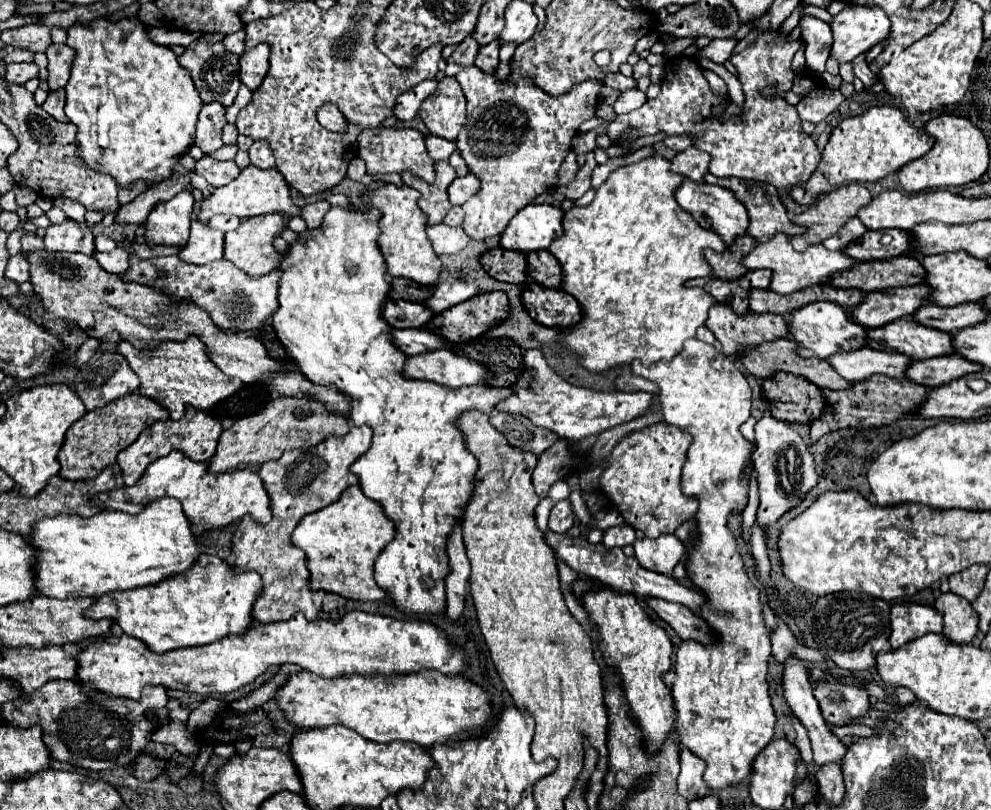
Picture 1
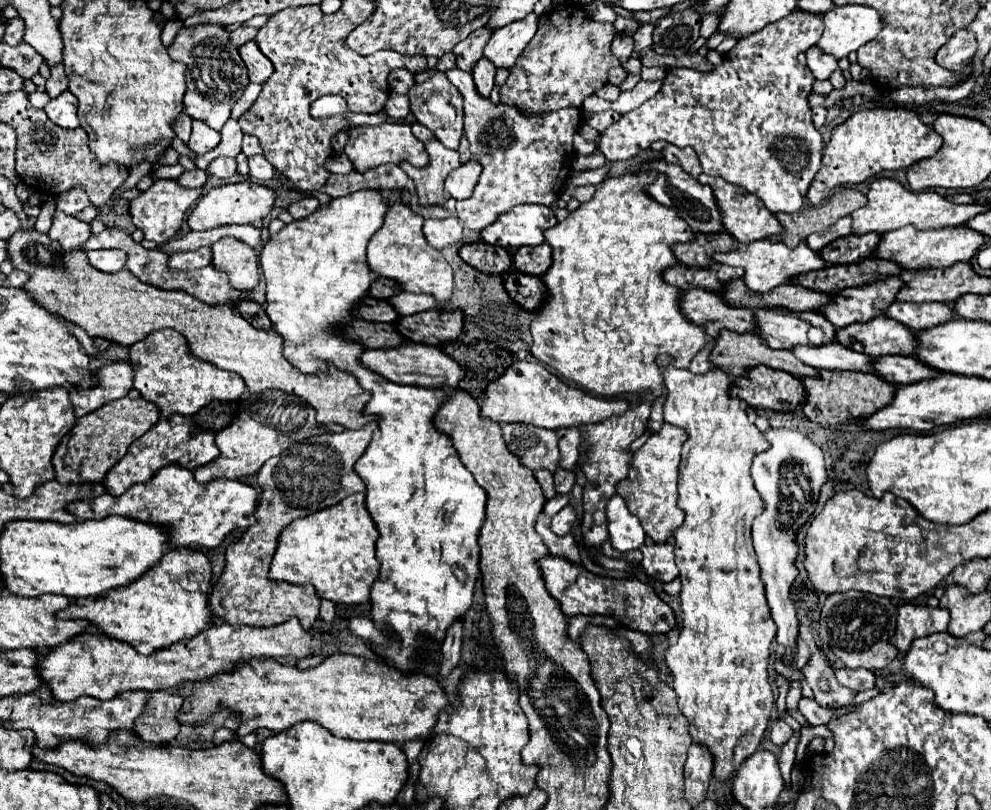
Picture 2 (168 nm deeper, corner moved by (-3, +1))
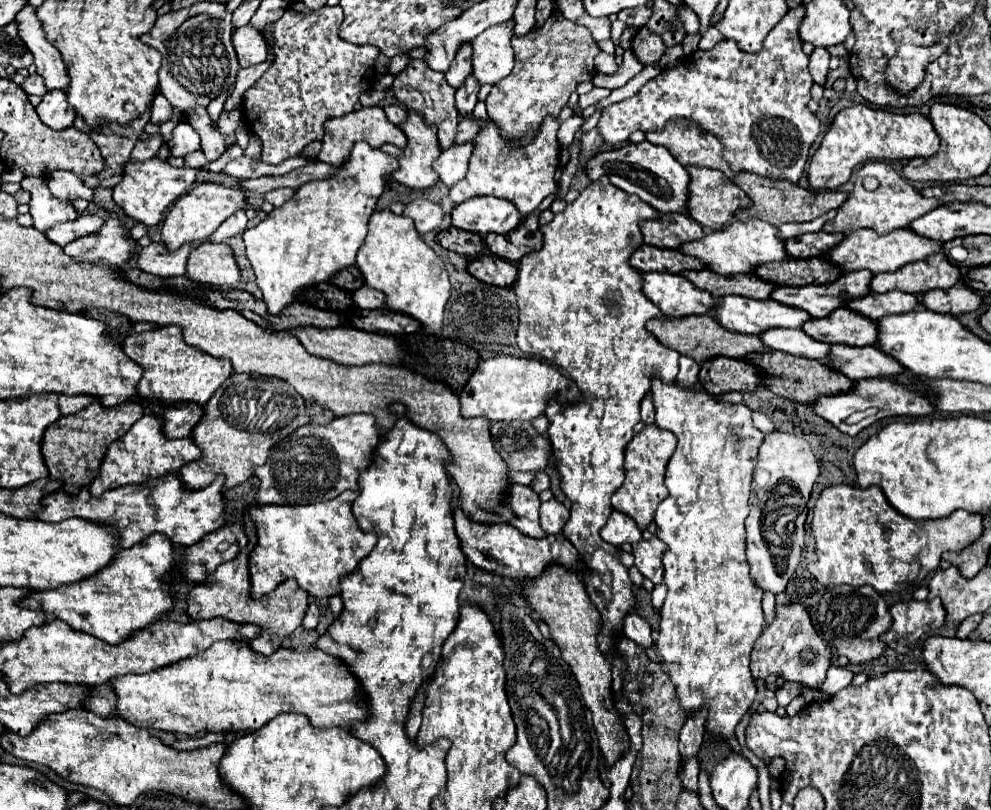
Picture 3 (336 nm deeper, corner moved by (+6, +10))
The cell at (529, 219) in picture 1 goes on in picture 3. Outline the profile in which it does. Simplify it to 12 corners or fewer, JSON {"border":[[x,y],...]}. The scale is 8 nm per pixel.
{"border":[[480,196],[456,204],[452,226],[486,236],[520,222],[514,204]]}

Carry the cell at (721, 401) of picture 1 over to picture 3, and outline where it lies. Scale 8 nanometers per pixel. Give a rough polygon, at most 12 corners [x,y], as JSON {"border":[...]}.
{"border":[[652,380],[678,446],[656,650],[730,740],[764,628],[746,558],[764,434],[746,404]]}

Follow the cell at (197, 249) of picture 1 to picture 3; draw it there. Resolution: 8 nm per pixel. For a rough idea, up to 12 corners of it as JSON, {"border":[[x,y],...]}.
{"border":[[152,242],[136,266],[160,278],[184,276],[192,246],[168,252]]}

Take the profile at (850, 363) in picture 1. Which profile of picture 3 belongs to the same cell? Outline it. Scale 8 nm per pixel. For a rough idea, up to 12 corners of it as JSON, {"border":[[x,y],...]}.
{"border":[[768,328],[758,336],[770,350],[822,360],[830,344],[800,328]]}

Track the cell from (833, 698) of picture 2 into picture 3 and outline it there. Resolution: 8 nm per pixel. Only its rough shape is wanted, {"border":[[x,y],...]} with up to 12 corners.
{"border":[[778,604],[754,644],[754,680],[818,688],[832,650],[802,604]]}

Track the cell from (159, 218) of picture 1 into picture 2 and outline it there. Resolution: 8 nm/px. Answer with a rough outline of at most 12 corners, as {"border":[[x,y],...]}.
{"border":[[159,179],[131,201],[145,239],[175,237],[201,189]]}

